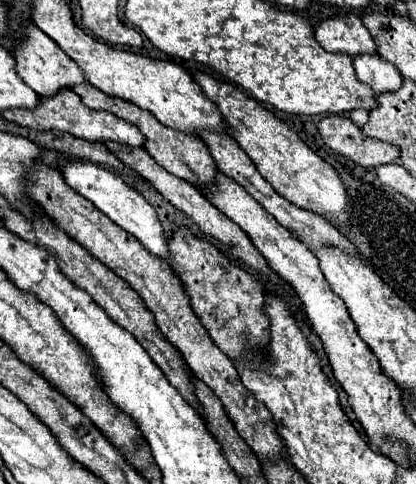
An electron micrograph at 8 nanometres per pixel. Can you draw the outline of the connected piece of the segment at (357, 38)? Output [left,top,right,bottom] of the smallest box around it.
[314,16,378,58]

